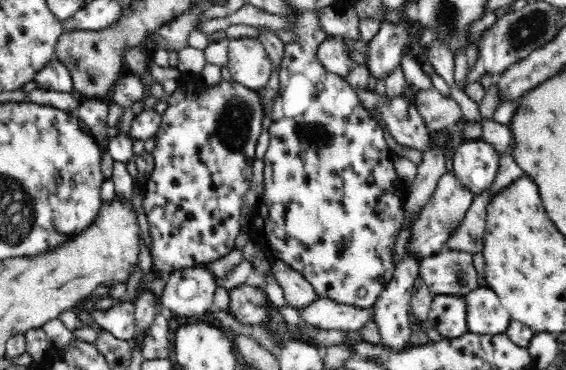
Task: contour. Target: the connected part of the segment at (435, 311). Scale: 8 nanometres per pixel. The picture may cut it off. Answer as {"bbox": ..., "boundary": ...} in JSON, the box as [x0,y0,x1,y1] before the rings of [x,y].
{"bbox":[430,295,468,339],"boundary":[[[433,295],[430,314],[430,326],[440,332],[443,338],[456,339],[468,334],[468,309],[464,295]]]}

